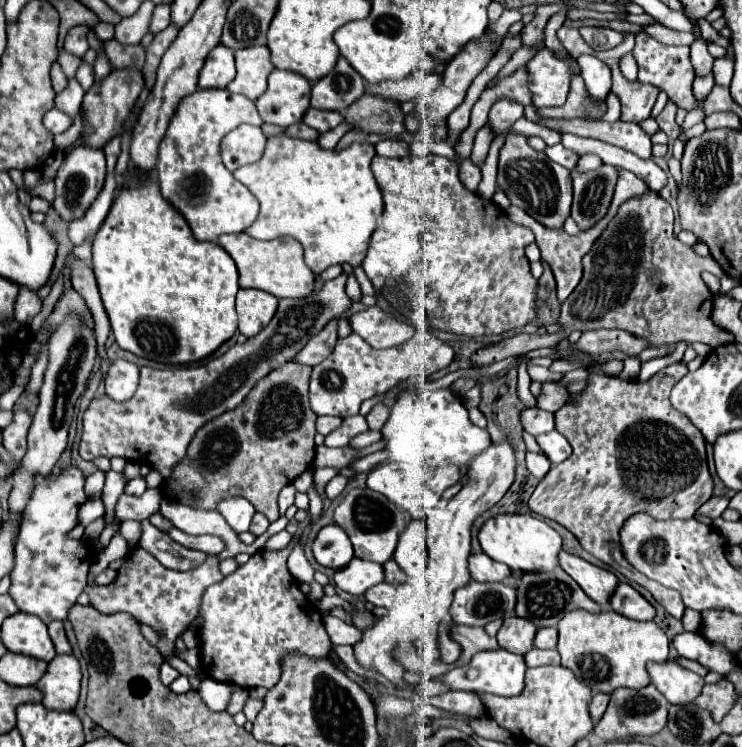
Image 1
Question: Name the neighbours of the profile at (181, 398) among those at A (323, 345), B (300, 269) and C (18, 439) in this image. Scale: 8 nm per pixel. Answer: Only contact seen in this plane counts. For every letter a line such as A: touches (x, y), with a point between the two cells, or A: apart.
A: touches (313, 336)
B: touches (297, 298)
C: apart

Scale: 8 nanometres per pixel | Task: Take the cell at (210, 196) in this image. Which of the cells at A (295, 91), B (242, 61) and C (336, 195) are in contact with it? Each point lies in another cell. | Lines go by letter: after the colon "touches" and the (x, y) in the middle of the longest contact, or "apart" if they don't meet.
A: touches (258, 112)
B: touches (240, 93)
C: touches (252, 195)

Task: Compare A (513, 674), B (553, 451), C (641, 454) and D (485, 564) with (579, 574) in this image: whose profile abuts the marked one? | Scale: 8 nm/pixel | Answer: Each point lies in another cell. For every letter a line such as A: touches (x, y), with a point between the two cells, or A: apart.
A: apart
B: apart
C: touches (615, 571)
D: apart

